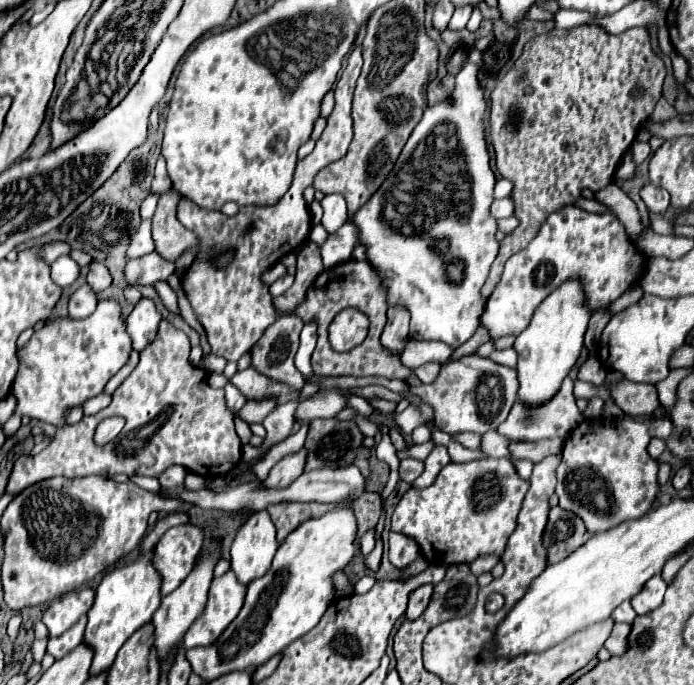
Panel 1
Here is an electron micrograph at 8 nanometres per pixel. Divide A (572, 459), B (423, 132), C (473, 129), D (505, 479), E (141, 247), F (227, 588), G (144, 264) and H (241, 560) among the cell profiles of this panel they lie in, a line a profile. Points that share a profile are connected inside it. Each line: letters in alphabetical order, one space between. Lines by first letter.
A
B C
D
E
F
G
H

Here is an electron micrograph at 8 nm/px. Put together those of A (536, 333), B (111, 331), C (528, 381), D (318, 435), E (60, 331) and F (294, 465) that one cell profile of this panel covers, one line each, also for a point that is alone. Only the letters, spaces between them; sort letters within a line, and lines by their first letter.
A C
B E
D
F

